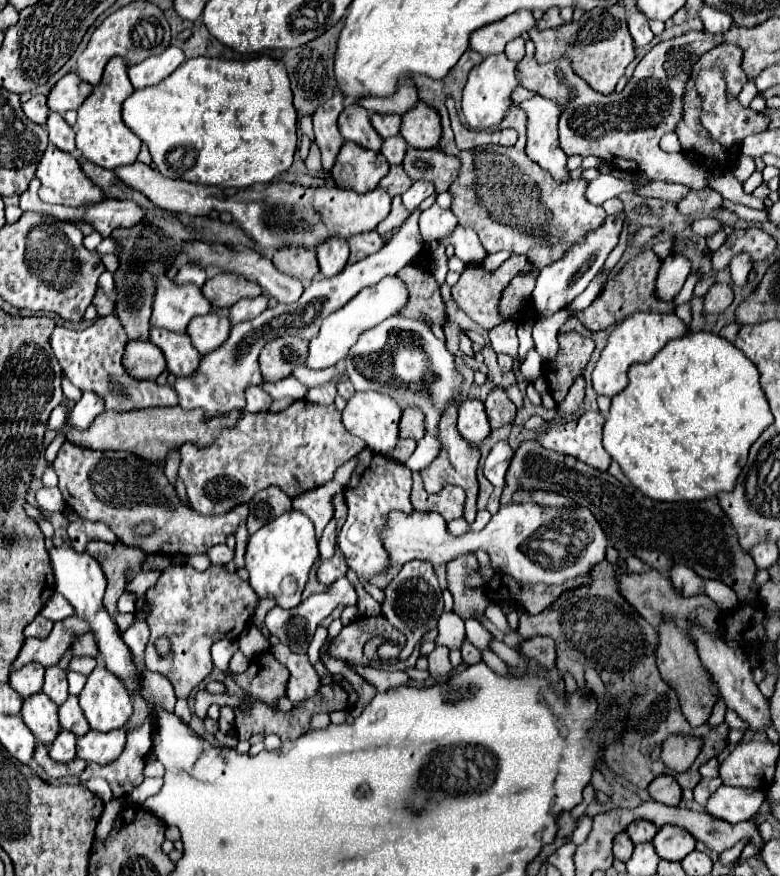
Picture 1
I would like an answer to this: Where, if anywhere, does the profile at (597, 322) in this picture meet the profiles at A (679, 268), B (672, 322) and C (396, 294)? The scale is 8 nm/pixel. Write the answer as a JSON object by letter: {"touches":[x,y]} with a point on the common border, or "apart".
{"A":{"touches":[655,285]},"B":{"touches":[643,311]},"C":"apart"}

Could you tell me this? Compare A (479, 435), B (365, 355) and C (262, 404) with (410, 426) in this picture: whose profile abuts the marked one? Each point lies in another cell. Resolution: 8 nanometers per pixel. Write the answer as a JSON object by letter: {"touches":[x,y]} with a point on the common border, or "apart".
{"A":"apart","B":{"touches":[423,418]},"C":"apart"}

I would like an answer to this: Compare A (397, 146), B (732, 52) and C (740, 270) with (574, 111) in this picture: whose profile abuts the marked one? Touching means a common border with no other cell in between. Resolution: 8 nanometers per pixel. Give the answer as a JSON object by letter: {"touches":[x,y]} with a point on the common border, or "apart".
{"A":"apart","B":{"touches":[694,64]},"C":"apart"}

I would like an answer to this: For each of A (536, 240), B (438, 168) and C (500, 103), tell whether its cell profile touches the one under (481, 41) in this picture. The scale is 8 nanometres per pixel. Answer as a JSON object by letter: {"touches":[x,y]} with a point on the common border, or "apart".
{"A":{"touches":[476,51]},"B":"apart","C":{"touches":[493,54]}}

